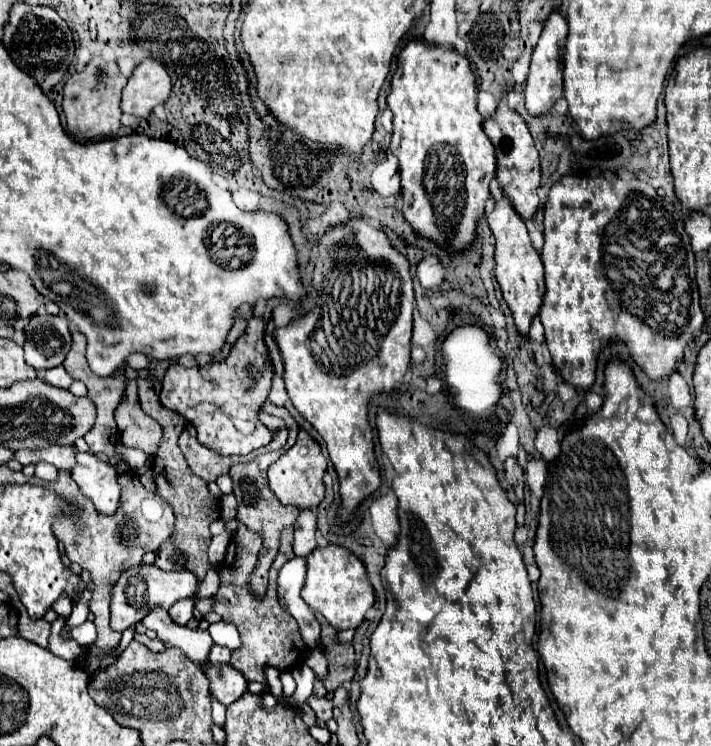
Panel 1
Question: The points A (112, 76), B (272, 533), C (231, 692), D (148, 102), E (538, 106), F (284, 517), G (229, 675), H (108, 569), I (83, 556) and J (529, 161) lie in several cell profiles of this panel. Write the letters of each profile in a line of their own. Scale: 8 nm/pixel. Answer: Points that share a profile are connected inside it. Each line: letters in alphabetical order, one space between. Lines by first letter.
A
B F
C G
D
E
H I
J

